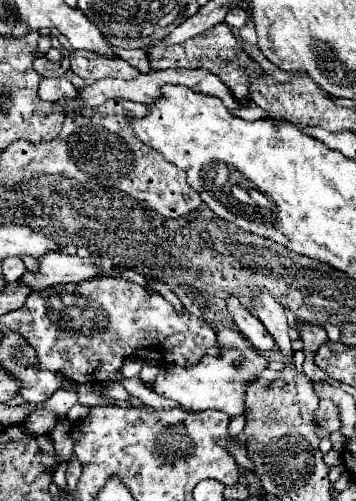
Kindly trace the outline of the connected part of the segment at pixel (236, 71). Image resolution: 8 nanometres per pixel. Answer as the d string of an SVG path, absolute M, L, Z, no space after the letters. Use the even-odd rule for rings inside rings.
M219 23L211 31L205 31L199 35L199 39L187 39L187 43L181 43L179 47L151 47L149 51L149 63L153 69L169 69L169 67L203 67L211 73L219 75L227 87L231 87L231 93L239 99L239 103L247 103L249 91L247 91L247 75L261 75L263 69L241 49L235 35L229 31L225 23Z

